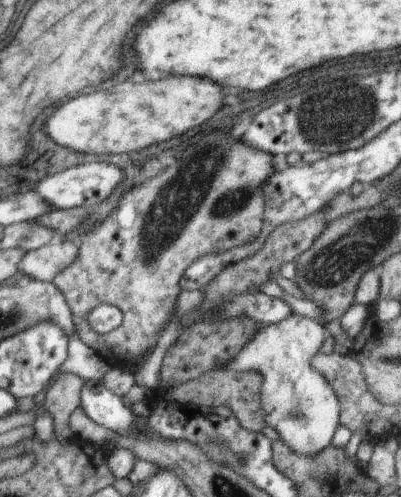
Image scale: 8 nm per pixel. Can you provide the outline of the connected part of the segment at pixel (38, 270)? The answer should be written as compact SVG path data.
M55 240L40 248L28 251L20 261L19 270L36 281L50 282L61 270L70 266L74 261L79 260L78 254L79 248L72 241Z

